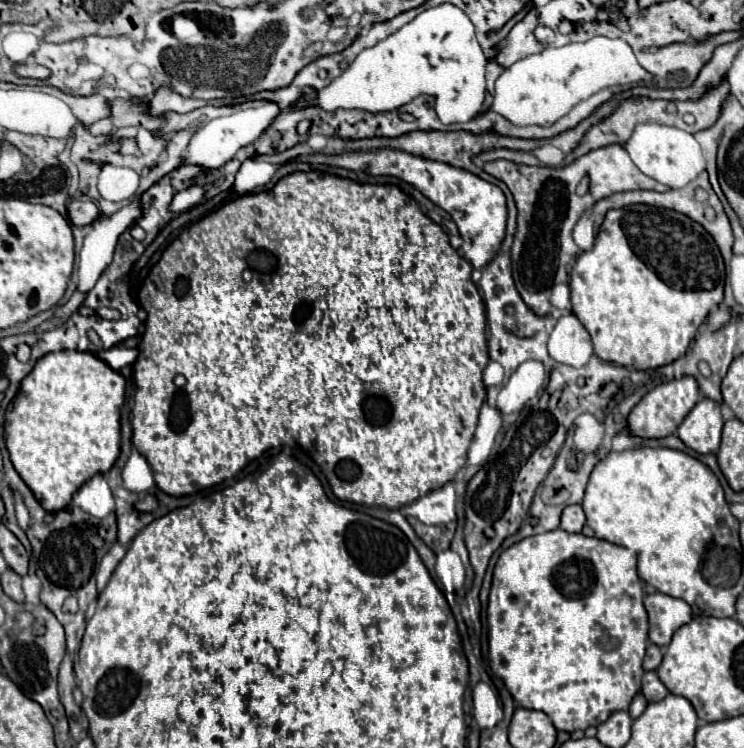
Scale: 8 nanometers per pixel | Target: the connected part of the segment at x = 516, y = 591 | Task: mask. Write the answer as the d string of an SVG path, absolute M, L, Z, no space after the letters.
M561 528L553 532L529 536L509 546L505 552L501 552L493 572L493 586L489 594L489 606L487 606L487 626L489 626L489 666L493 674L505 682L517 706L545 712L557 730L575 732L575 730L585 730L589 726L599 726L613 712L629 710L629 704L641 692L641 678L643 678L641 664L647 650L647 612L643 606L643 590L635 566L635 552L623 546L599 538L587 538L583 534L569 534Z

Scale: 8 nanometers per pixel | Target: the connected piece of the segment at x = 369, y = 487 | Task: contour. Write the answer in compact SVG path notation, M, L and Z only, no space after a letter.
M293 172L281 178L273 190L239 196L191 224L163 252L139 290L139 304L145 308L147 320L139 356L133 366L137 394L131 440L135 450L149 462L157 488L177 498L197 494L235 476L265 450L285 446L305 450L329 480L333 494L345 502L399 510L425 496L425 492L451 482L467 462L467 448L477 426L479 408L485 402L481 372L489 362L485 306L471 280L471 270L471 264L451 248L443 228L431 222L419 210L417 202L397 186L357 184L319 172Z

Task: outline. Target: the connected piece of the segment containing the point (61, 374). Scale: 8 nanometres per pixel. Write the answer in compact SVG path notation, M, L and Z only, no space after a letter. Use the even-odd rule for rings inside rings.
M61 350L45 354L21 382L21 388L7 408L5 444L11 462L35 498L47 512L59 512L71 504L75 490L95 474L107 472L119 458L119 412L125 400L125 378L113 372L91 352Z

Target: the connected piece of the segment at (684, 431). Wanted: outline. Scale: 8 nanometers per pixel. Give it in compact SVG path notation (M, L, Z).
M703 398L687 414L687 418L677 430L677 436L683 440L685 446L699 454L715 454L721 444L721 430L723 418L719 404Z

